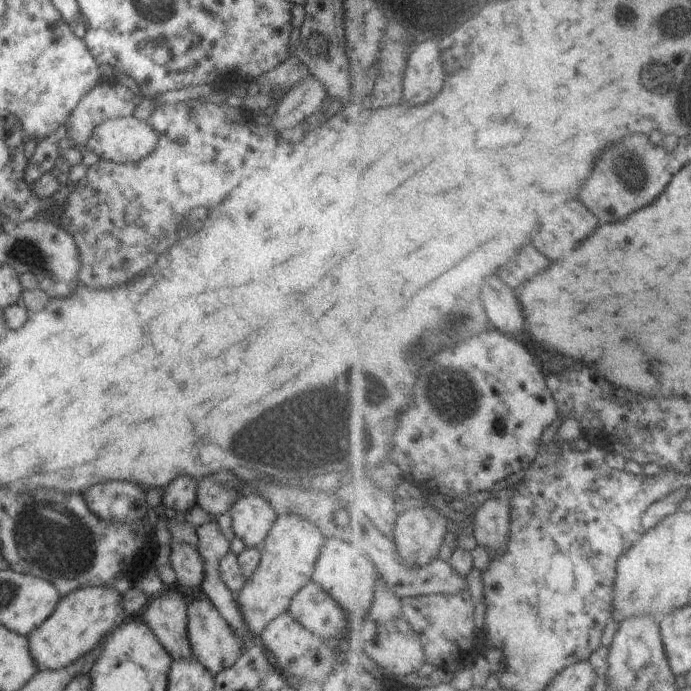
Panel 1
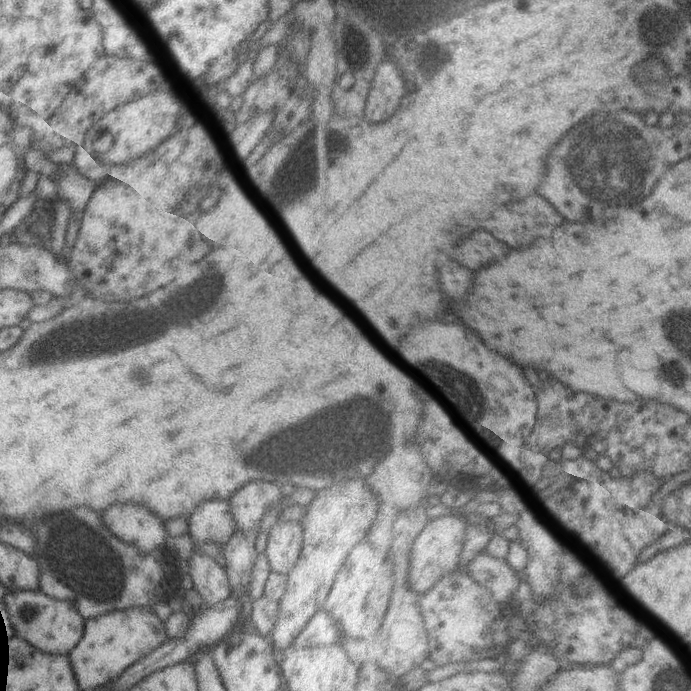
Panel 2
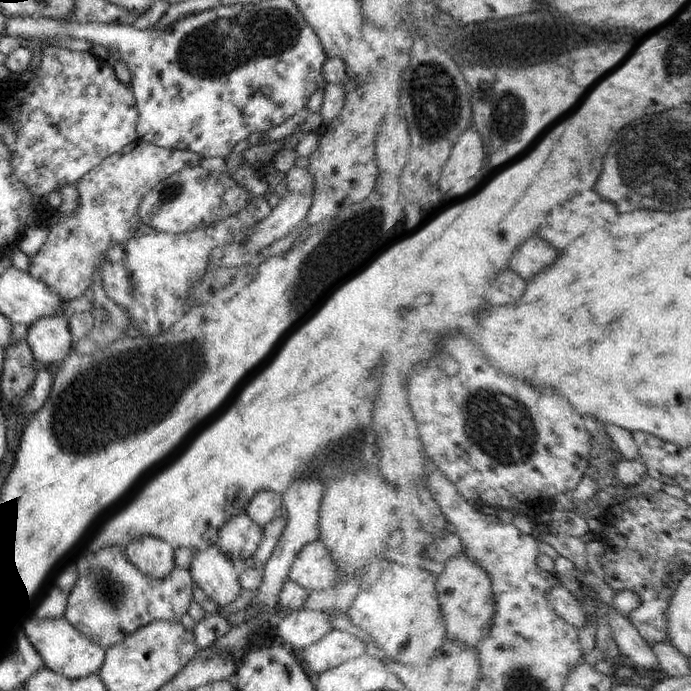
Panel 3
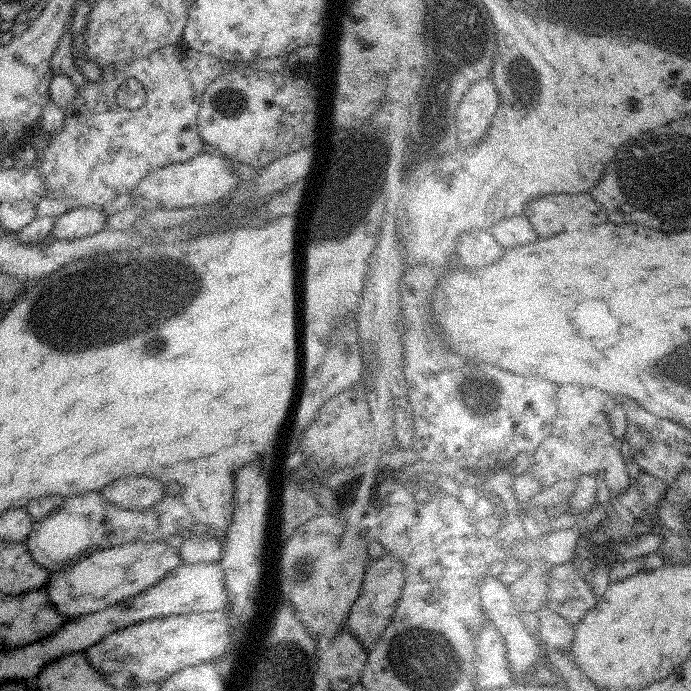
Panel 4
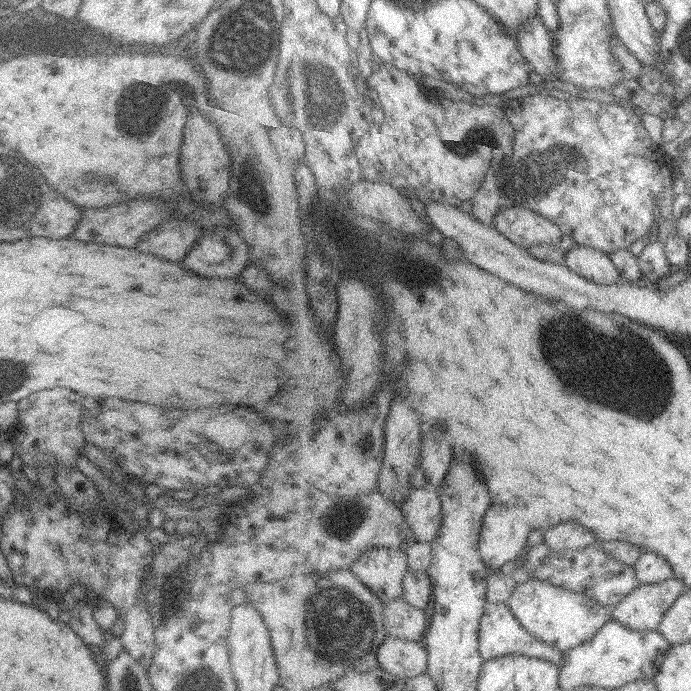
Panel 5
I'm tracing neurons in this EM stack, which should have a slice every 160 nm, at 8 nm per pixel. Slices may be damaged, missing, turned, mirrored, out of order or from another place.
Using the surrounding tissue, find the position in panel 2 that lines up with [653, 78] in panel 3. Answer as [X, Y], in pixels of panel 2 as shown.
[615, 64]

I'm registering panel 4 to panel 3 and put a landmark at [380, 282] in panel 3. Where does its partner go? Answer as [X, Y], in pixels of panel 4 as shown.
[379, 237]

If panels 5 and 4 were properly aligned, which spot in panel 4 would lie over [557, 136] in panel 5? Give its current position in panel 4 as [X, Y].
[160, 93]

